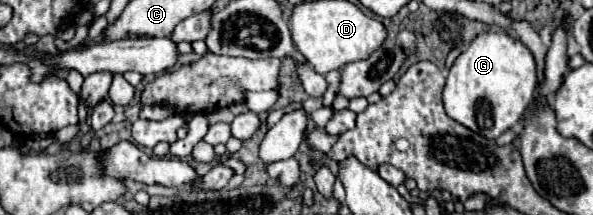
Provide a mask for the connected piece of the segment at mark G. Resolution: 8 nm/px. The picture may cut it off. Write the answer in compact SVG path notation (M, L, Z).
M483 32L475 36L469 48L449 68L443 104L449 118L485 138L497 138L519 124L523 112L535 98L535 88L535 60L529 48L505 32Z

